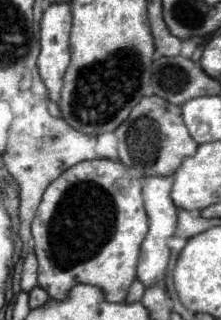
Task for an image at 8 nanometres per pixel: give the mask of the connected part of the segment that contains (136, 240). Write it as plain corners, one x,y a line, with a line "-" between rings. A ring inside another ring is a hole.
111,159
81,161
61,173
45,191
41,205
33,219
35,227
35,255
39,259
39,285
53,299
67,297
69,289
77,283
101,287
109,301
125,301
131,281
137,275
139,249
149,231
147,213
141,197
141,179
133,177
129,169

